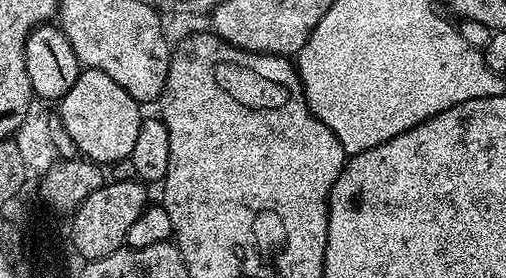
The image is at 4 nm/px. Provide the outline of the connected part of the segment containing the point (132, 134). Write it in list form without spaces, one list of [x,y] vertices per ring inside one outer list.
[[[95,68],[79,71],[72,90],[68,90],[60,101],[60,108],[64,130],[68,130],[72,142],[76,142],[85,159],[105,166],[125,156],[130,157],[132,146],[136,146],[136,134],[140,134],[143,109],[138,101],[131,98],[128,90],[124,90],[124,86],[116,86],[116,82],[112,82],[108,74]]]

